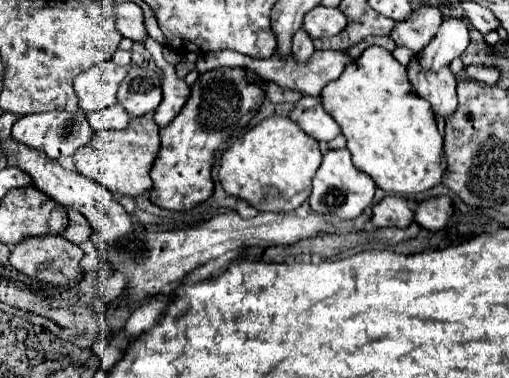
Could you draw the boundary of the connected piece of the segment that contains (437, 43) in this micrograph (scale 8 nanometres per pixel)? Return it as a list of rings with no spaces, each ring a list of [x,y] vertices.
[[[449,18],[441,24],[439,32],[423,48],[423,52],[417,56],[417,60],[423,70],[437,72],[437,70],[449,66],[457,56],[461,56],[467,46],[469,46],[467,26],[457,18]]]

